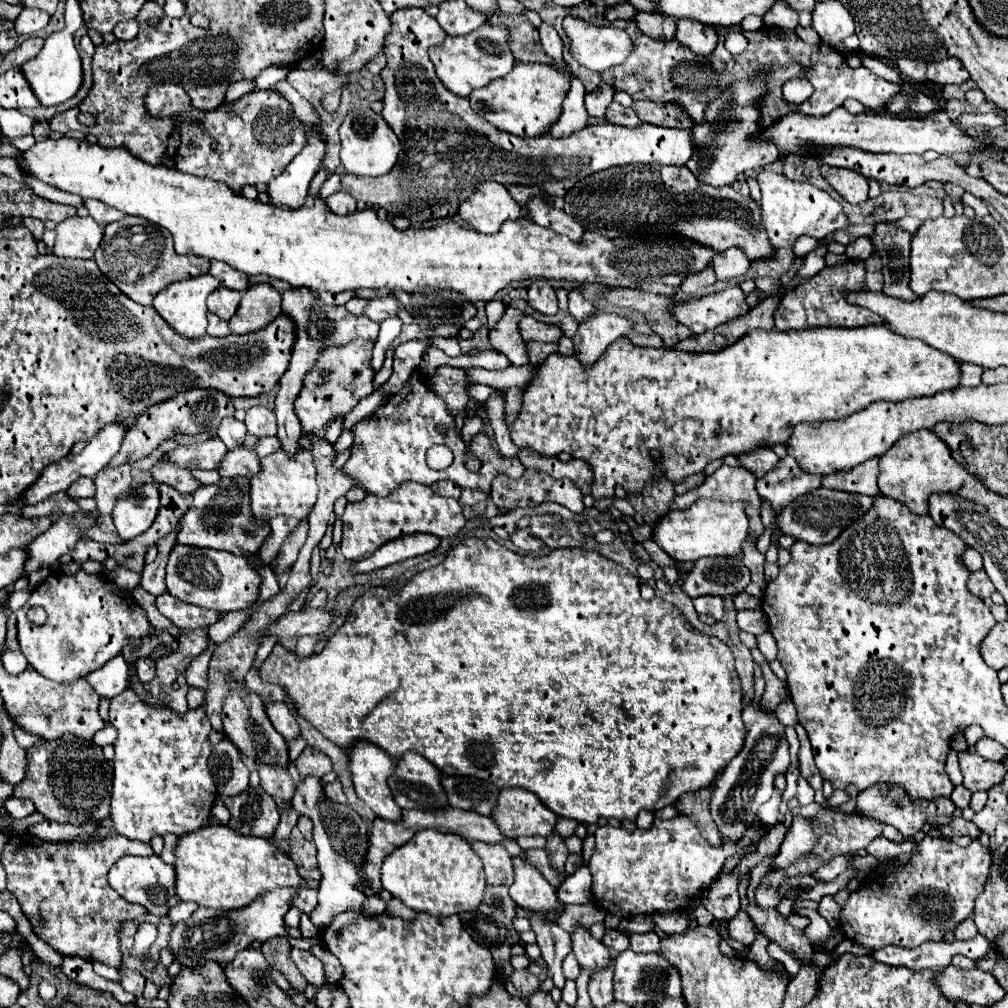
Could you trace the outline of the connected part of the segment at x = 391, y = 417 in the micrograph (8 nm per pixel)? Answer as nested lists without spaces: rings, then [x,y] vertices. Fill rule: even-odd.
[[[415,368],[401,388],[401,392],[385,398],[385,402],[359,420],[353,428],[353,444],[351,444],[351,456],[343,466],[343,472],[347,472],[355,486],[365,488],[367,492],[375,496],[389,496],[399,484],[407,480],[415,480],[419,484],[431,486],[433,482],[439,480],[455,480],[463,488],[473,488],[473,490],[491,490],[491,480],[495,478],[495,472],[507,472],[507,476],[521,476],[525,472],[525,466],[517,456],[503,456],[495,448],[495,444],[489,440],[485,432],[479,432],[471,440],[471,452],[477,454],[477,458],[483,462],[479,472],[469,472],[463,466],[463,454],[465,454],[465,442],[461,432],[455,426],[453,414],[447,408],[445,400],[435,394],[435,390],[427,384],[427,380],[421,376],[419,368]],[[437,426],[447,428],[447,436],[441,436],[437,432]],[[435,444],[445,444],[453,452],[453,464],[445,470],[431,470],[425,462],[425,452],[427,448]],[[395,474],[403,480],[395,480]]]

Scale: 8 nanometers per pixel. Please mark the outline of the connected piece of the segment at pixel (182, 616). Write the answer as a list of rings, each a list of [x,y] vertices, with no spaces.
[[[171,594],[157,596],[157,610],[179,628],[199,628],[203,624],[215,624],[215,620],[219,618],[217,612],[207,612],[205,608],[183,604]]]

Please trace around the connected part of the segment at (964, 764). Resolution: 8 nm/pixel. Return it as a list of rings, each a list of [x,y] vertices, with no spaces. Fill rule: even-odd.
[[[965,750],[959,754],[959,764],[961,764],[961,772],[965,776],[963,786],[971,792],[989,790],[995,784],[1001,784],[1007,774],[1005,764],[985,760],[977,752],[971,752],[971,750]]]

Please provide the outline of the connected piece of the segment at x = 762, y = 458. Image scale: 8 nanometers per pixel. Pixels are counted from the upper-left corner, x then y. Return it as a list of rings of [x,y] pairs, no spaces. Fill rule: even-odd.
[[[761,446],[761,448],[755,448],[751,452],[745,452],[745,454],[739,454],[737,456],[739,464],[745,466],[745,468],[751,468],[751,472],[755,472],[755,476],[763,476],[763,472],[769,472],[771,468],[775,468],[775,464],[779,462],[777,454],[767,448],[767,446]]]

